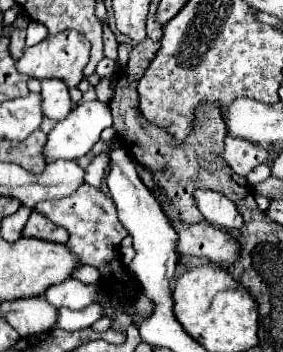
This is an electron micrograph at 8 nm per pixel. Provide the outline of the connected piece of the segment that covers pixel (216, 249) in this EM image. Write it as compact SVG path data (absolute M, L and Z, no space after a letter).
M178 223L174 229L178 233L178 253L206 257L216 265L232 265L232 261L236 261L236 253L240 253L236 239L210 223Z

